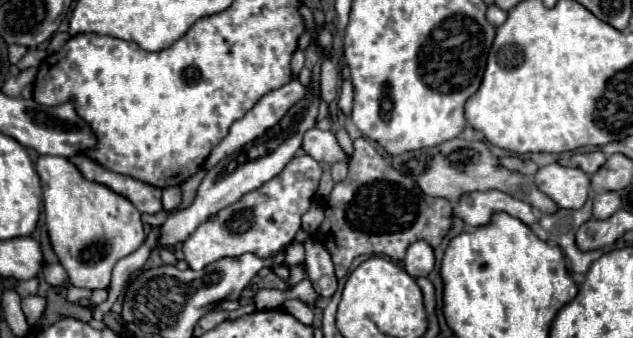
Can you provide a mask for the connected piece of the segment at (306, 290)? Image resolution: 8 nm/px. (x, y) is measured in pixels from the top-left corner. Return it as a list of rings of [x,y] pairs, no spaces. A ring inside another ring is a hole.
[[[304,276],[304,280],[298,282],[298,284],[288,292],[288,298],[298,298],[298,300],[302,300],[302,302],[306,302],[306,304],[314,304],[314,302],[318,300],[318,294],[314,292],[310,278]]]

